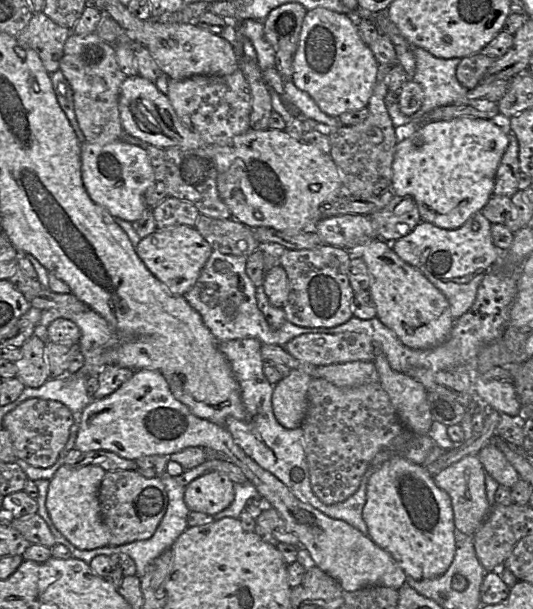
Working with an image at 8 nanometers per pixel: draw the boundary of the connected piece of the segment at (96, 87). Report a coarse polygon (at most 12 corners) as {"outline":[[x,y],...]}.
{"outline":[[72,32],[59,70],[86,142],[124,131],[114,46]]}

